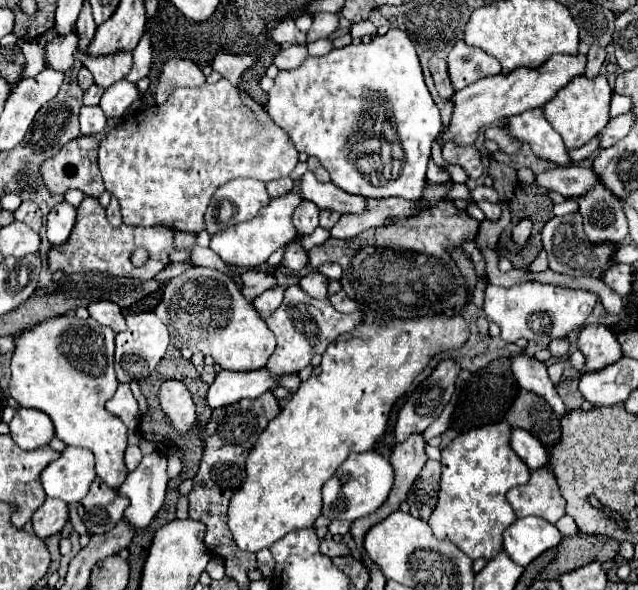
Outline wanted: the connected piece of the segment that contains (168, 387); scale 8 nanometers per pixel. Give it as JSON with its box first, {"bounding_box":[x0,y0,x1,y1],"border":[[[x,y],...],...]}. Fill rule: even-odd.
{"bounding_box":[157,380,197,432],"border":[[[165,380],[159,388],[157,398],[161,404],[161,412],[177,432],[189,432],[197,428],[193,398],[181,380]]]}

